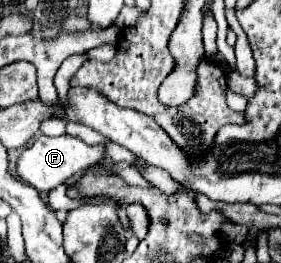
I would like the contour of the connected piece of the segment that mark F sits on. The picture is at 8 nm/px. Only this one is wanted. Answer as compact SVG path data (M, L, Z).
M41 135L31 147L27 147L21 153L21 157L17 161L17 173L19 173L21 181L29 183L37 191L51 191L57 185L65 183L75 173L87 169L93 163L99 163L101 159L105 159L105 143L87 145L79 137L71 137L71 135L59 135L59 137Z

